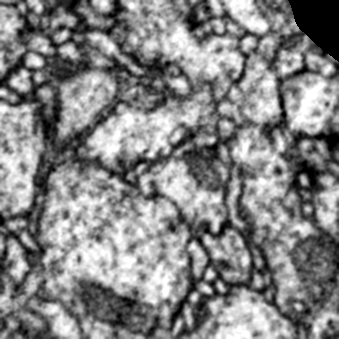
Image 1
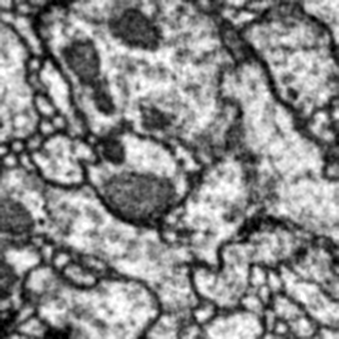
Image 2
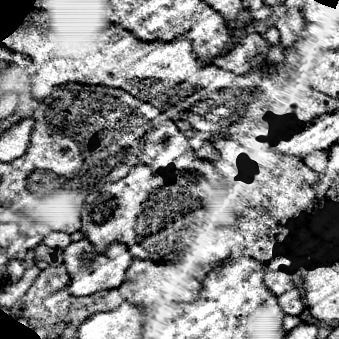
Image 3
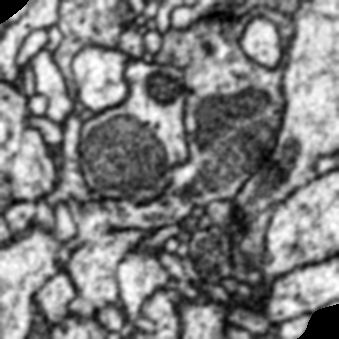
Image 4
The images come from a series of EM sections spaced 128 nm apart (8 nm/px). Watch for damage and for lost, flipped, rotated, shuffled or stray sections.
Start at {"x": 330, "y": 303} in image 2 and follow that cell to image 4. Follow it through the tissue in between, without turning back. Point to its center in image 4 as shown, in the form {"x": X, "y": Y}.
{"x": 140, "y": 276}

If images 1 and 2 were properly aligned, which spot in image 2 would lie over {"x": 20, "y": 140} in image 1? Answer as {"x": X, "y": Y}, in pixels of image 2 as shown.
{"x": 292, "y": 78}

